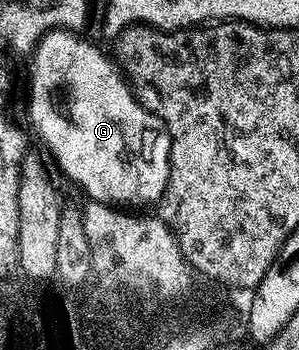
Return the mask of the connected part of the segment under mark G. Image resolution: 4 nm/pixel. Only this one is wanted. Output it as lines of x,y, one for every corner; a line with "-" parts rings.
57,30
52,33
51,38
53,38
53,44
47,44
47,42
41,42
37,44
35,48
33,48
31,52
31,58
33,58
33,61
29,64
29,124
31,127
34,128
35,131
37,131
37,136
39,139
42,140
43,143
46,144
47,147
49,147
49,152
51,155
53,155
53,160
55,163
58,164
59,167
61,167
61,172
63,175
66,176
69,180
74,180
75,183
78,184
79,187
82,188
83,191
86,192
87,195
89,195
88,199
90,201
96,202
98,204
107,204
110,206
133,206
129,204
153,204
156,205
158,201
160,201
160,198
162,194
165,192
165,187
167,186
167,182
169,181
169,154
173,151
173,137
169,135
169,129
166,128
165,122
158,118
154,112
148,112
147,109
145,109
141,105
141,101
137,99
136,96
133,94
133,89
122,69
118,67
116,63
112,59
109,60
107,57
104,56
103,53
100,52
99,49
96,48
95,45
92,44
89,40
84,40
83,35
78,34
76,31
68,31
68,30

